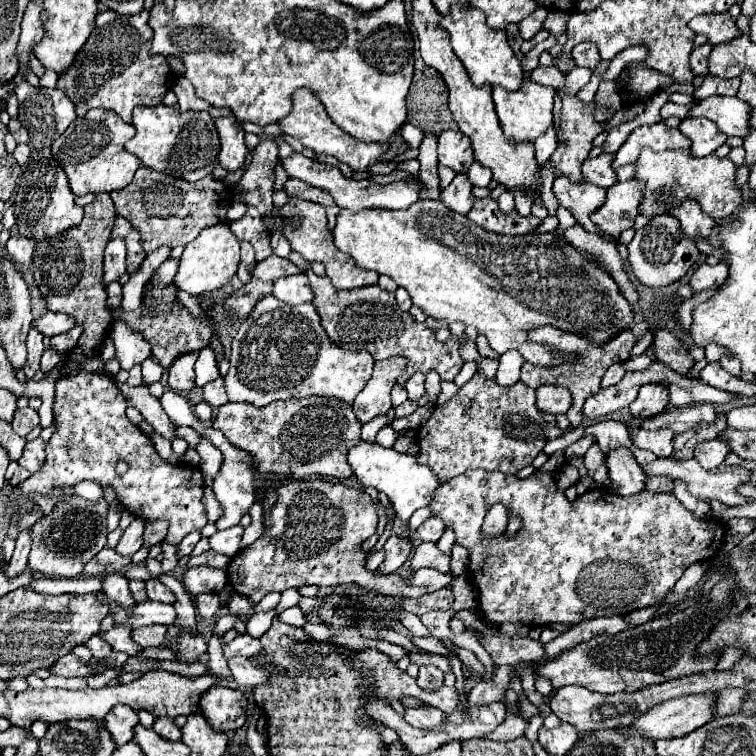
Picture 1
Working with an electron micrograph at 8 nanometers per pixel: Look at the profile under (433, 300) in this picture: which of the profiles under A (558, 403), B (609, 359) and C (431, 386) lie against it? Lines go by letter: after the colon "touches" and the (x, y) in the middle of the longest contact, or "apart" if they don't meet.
A: apart
B: touches (568, 333)
C: apart

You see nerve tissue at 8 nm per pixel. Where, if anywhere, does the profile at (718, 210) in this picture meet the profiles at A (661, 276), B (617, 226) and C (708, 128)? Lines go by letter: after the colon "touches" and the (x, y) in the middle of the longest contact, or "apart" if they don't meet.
A: touches (659, 214)
B: touches (643, 191)
C: touches (698, 156)

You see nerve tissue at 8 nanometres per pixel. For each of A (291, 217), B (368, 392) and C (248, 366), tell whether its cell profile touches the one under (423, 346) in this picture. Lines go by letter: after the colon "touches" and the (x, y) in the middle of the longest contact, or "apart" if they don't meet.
A: touches (348, 289)
B: touches (396, 356)
C: touches (331, 340)

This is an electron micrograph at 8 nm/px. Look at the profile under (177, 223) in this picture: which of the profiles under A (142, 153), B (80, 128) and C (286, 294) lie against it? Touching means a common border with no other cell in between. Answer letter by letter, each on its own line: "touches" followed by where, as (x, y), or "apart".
A: touches (174, 176)
B: touches (126, 184)
C: apart

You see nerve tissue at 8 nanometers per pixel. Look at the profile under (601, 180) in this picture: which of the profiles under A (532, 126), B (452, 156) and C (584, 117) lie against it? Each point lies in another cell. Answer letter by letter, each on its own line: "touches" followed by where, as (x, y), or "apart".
A: apart
B: apart
C: touches (581, 169)

